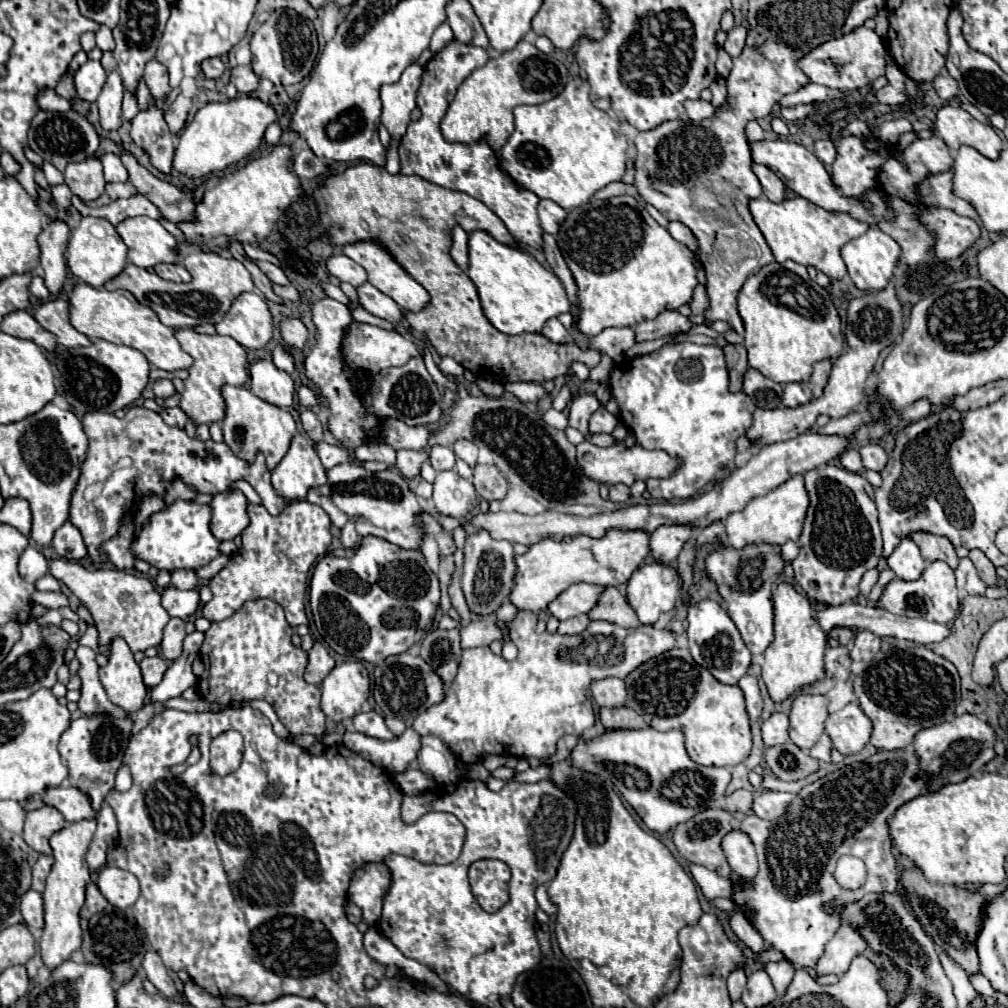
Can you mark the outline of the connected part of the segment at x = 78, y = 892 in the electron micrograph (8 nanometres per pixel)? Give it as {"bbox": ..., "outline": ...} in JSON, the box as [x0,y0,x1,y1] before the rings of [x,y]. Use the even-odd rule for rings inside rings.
{"bbox":[40,820,96,970],"outline":[[[84,820],[70,824],[50,838],[54,850],[54,866],[46,878],[44,896],[44,928],[40,936],[40,958],[48,970],[54,970],[64,960],[70,960],[72,954],[81,947],[82,929],[80,926],[80,908],[84,904],[84,888],[90,882],[90,872],[86,864],[86,850],[92,842],[96,824],[94,820]]]}

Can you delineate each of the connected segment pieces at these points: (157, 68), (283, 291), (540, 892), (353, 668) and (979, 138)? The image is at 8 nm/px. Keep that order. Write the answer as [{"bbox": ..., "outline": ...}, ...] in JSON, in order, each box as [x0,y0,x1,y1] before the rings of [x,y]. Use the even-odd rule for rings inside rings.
[{"bbox":[144,60,170,100],"outline":[[[156,60],[148,62],[148,66],[144,70],[144,82],[146,82],[146,86],[148,86],[148,90],[150,90],[154,100],[164,100],[170,94],[168,72]]]},{"bbox":[272,286,300,302],"outline":[[[272,286],[272,288],[282,300],[290,300],[290,302],[300,300],[300,292],[294,286]]]},{"bbox":[536,886,556,916],"outline":[[[540,886],[540,888],[536,890],[536,900],[538,900],[538,906],[540,906],[548,916],[554,916],[554,914],[556,914],[556,906],[550,902],[548,892],[546,892],[546,886]]]},{"bbox":[322,662,370,722],"outline":[[[360,662],[338,664],[322,682],[322,710],[334,722],[356,716],[370,692],[368,670]]]},{"bbox":[936,106,1002,160],"outline":[[[942,106],[936,114],[936,132],[950,150],[958,150],[962,144],[976,148],[990,160],[996,160],[1002,152],[1002,140],[992,126],[974,120],[966,110],[958,106]]]}]

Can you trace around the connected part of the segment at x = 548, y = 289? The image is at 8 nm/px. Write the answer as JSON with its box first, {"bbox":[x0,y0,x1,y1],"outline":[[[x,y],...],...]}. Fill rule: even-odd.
{"bbox":[468,230,570,334],"outline":[[[480,230],[468,236],[468,254],[468,276],[478,290],[484,316],[502,334],[538,334],[548,318],[570,312],[570,302],[558,276],[544,268],[530,254],[512,246],[504,246]]]}

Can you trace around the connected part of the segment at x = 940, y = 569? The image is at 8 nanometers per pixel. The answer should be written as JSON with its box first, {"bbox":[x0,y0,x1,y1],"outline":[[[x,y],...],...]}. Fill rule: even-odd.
{"bbox":[878,562,960,624],"outline":[[[932,562],[924,570],[922,578],[916,582],[904,582],[894,578],[886,590],[882,592],[878,604],[880,608],[896,614],[896,616],[908,616],[908,618],[926,618],[932,622],[948,624],[956,618],[960,612],[960,598],[958,598],[958,588],[956,588],[956,578],[954,572],[946,562]]]}

